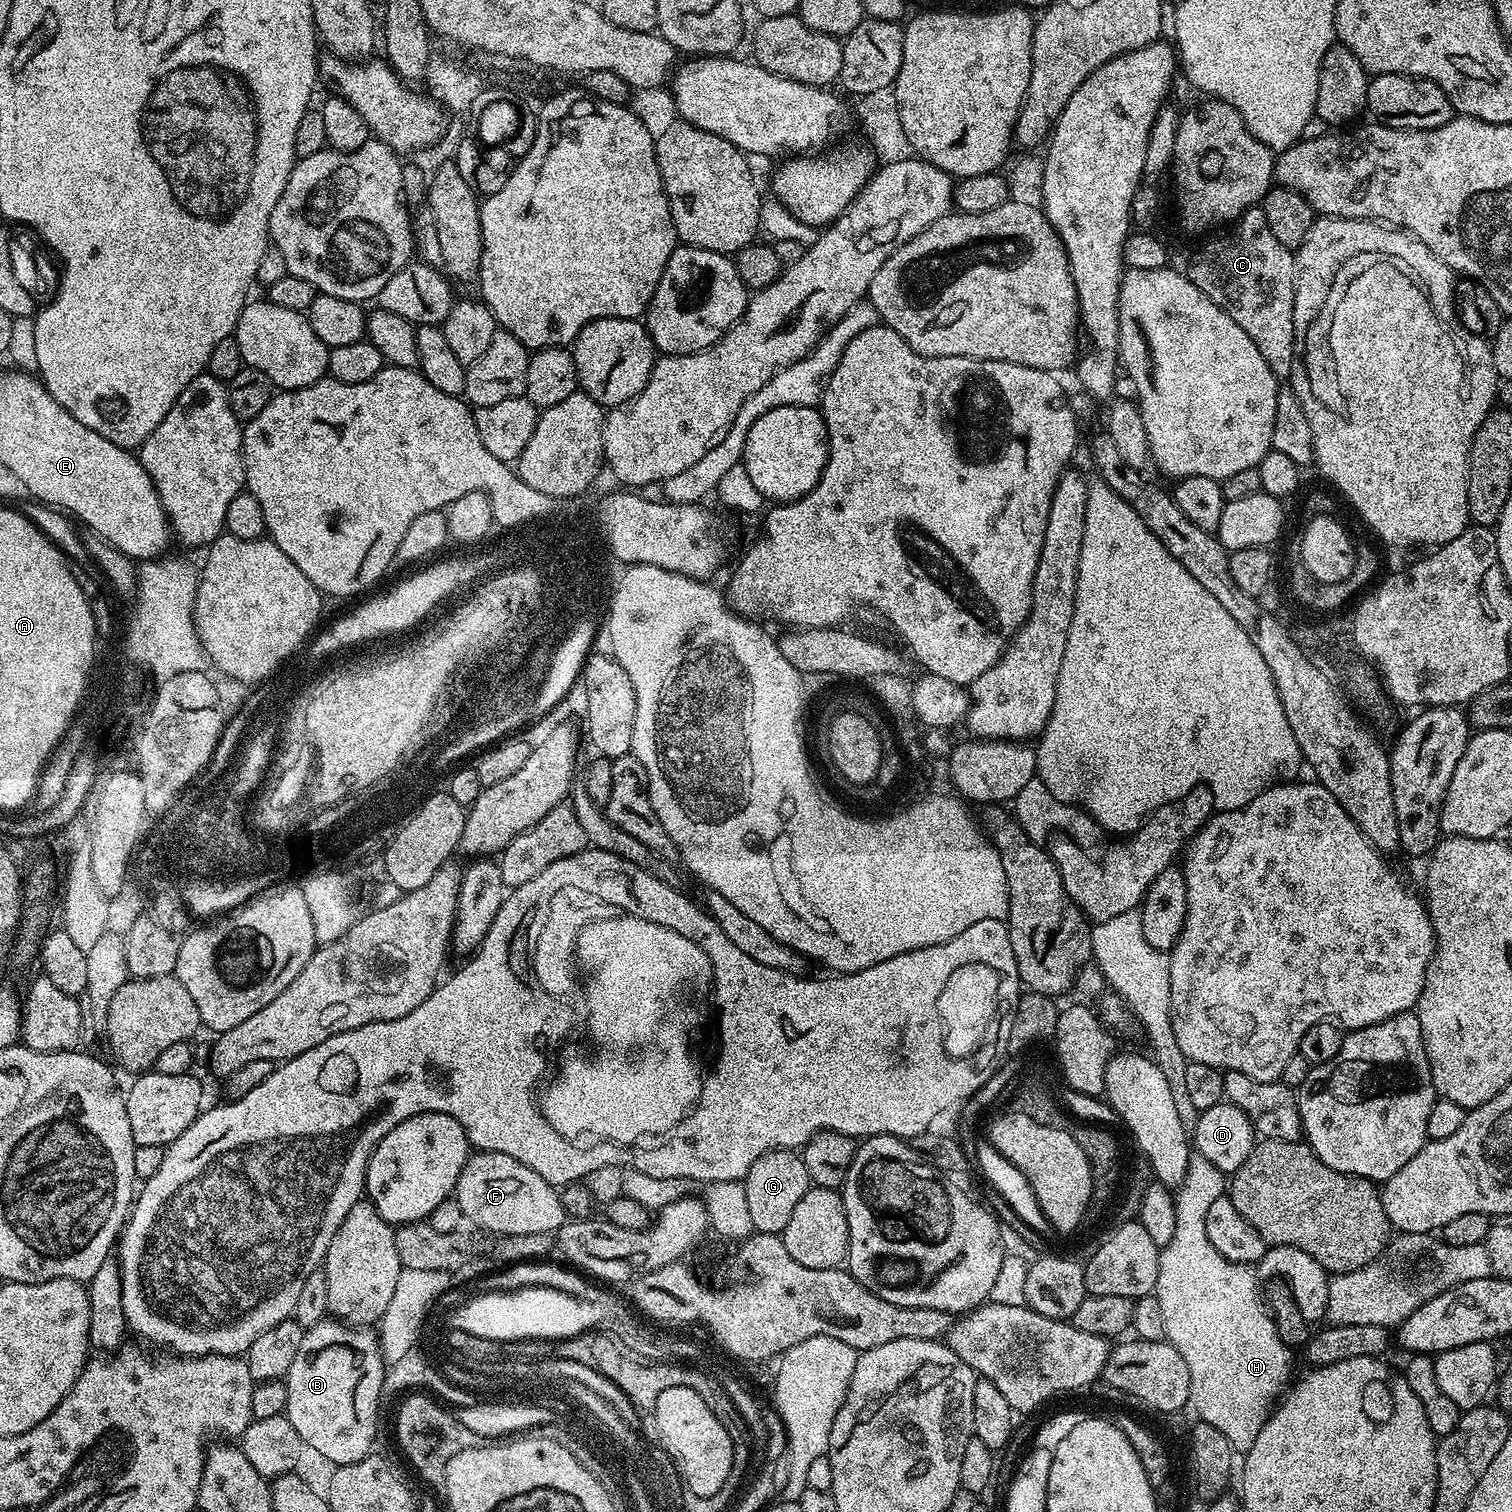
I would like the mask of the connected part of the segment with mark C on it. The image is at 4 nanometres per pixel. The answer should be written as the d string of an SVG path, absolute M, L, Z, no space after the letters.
M1263 207L1247 208L1228 231L1232 230L1198 249L1192 265L1186 268L1186 275L1210 302L1226 310L1254 338L1277 381L1287 381L1298 356L1294 330L1296 257L1293 249L1282 246L1270 226L1266 226Z

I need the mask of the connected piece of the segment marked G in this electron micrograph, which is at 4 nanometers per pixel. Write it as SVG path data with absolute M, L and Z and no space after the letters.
M786 1148L762 1154L762 1158L758 1158L754 1166L750 1166L742 1183L746 1190L746 1203L750 1209L753 1229L777 1234L783 1233L786 1222L790 1222L790 1214L794 1214L794 1206L798 1206L802 1194L806 1194L810 1187L803 1155Z

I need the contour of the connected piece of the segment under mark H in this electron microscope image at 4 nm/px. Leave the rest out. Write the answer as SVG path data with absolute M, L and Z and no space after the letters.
M1189 1155L1186 1178L1182 1178L1174 1194L1174 1238L1170 1238L1170 1242L1166 1242L1166 1246L1160 1249L1158 1282L1154 1295L1158 1298L1158 1306L1162 1306L1167 1343L1172 1344L1178 1354L1182 1354L1186 1370L1190 1370L1188 1402L1191 1411L1196 1411L1203 1423L1215 1426L1221 1434L1226 1434L1226 1442L1230 1442L1233 1453L1247 1454L1250 1446L1254 1446L1254 1438L1258 1438L1262 1426L1268 1421L1278 1397L1289 1383L1288 1375L1292 1372L1294 1352L1282 1342L1282 1338L1278 1338L1276 1321L1272 1319L1262 1299L1257 1273L1247 1264L1235 1264L1222 1258L1222 1254L1214 1250L1210 1238L1206 1238L1206 1214L1214 1198L1225 1195L1225 1192L1225 1173L1220 1172L1218 1166L1210 1166L1206 1158Z

